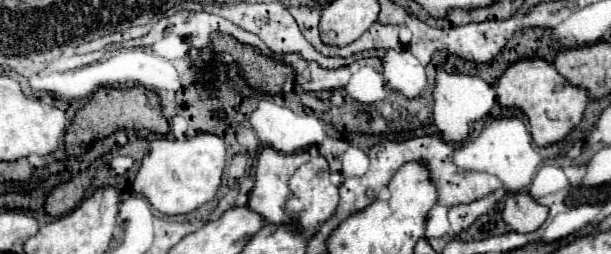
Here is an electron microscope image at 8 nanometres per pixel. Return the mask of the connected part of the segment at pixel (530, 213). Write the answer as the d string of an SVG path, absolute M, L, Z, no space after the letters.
M512 193L504 201L502 219L518 233L532 233L536 231L548 217L548 207L540 205L528 193Z

